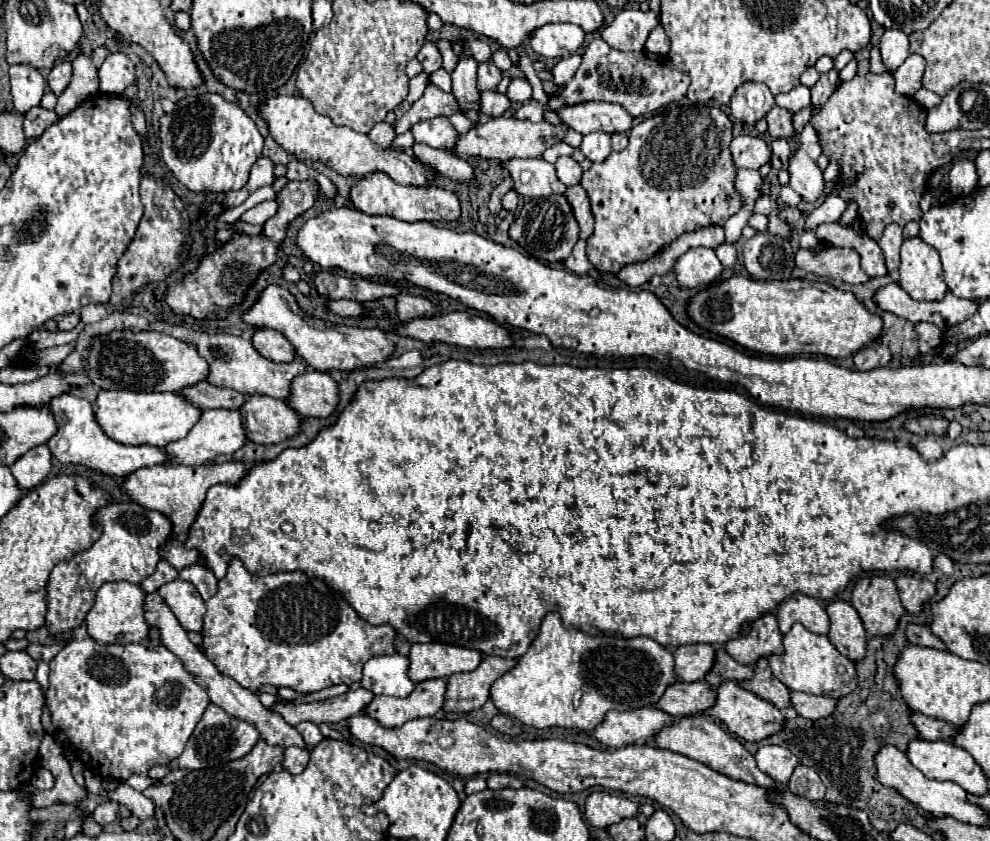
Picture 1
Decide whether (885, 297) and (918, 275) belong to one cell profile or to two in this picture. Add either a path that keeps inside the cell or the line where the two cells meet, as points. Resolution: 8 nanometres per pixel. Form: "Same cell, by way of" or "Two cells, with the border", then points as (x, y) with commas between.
Two cells, with the border (897, 283), (914, 300), (919, 301), (940, 301), (949, 289)

